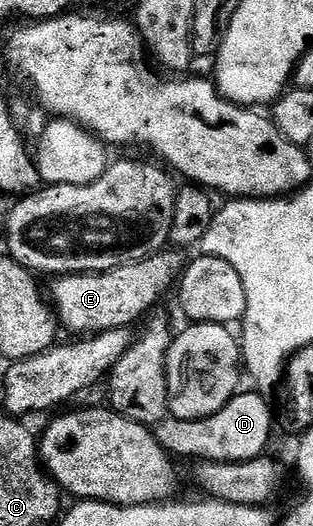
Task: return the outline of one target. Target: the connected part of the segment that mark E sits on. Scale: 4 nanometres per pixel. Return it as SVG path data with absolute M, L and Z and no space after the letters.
M173 249L158 251L156 255L128 263L110 271L92 275L62 275L53 287L51 303L60 326L69 331L100 333L116 327L133 325L140 315L145 315L169 290L178 286L182 277L183 262Z

